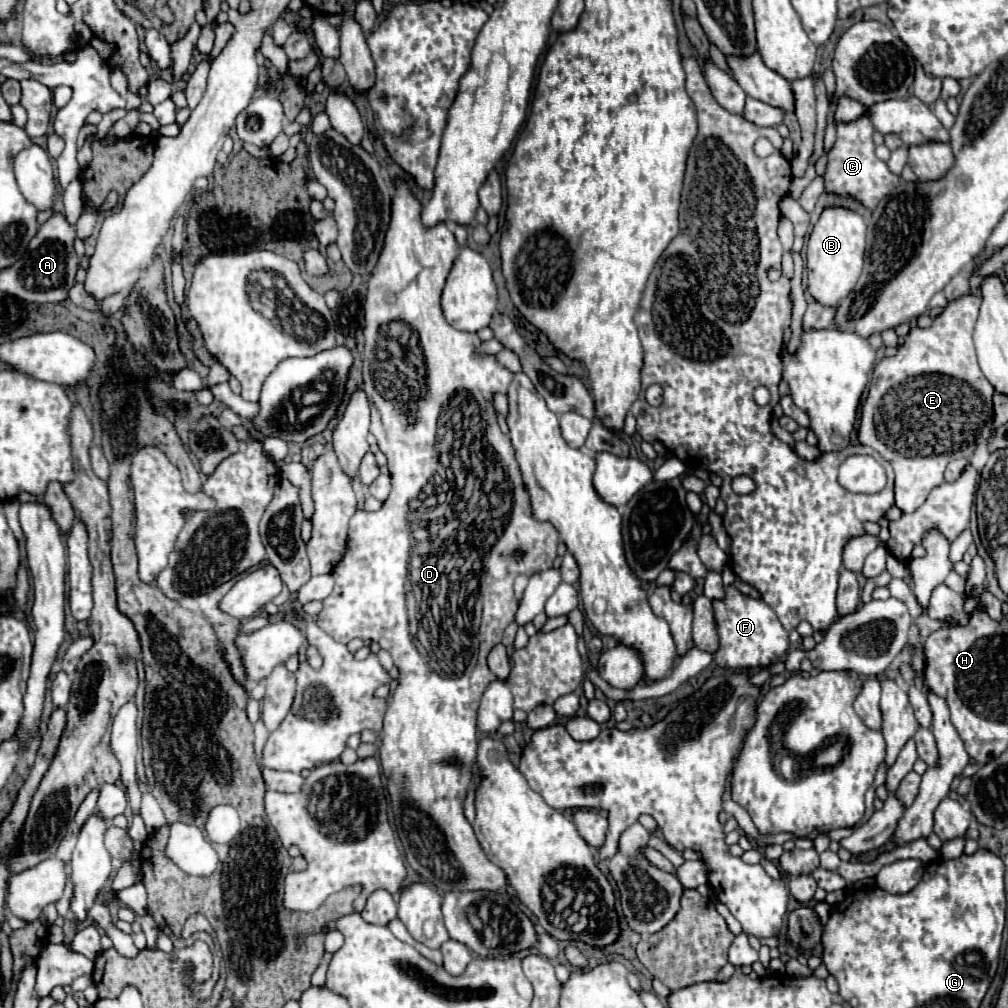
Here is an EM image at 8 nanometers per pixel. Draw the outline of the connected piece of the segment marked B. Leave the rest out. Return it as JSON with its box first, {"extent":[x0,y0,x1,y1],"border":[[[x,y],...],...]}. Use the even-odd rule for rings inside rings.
{"extent":[807,206,867,306],"border":[[[835,206],[825,208],[813,226],[807,242],[807,272],[809,272],[809,292],[813,298],[825,306],[839,304],[859,280],[863,268],[867,226],[861,214],[851,208]]]}

